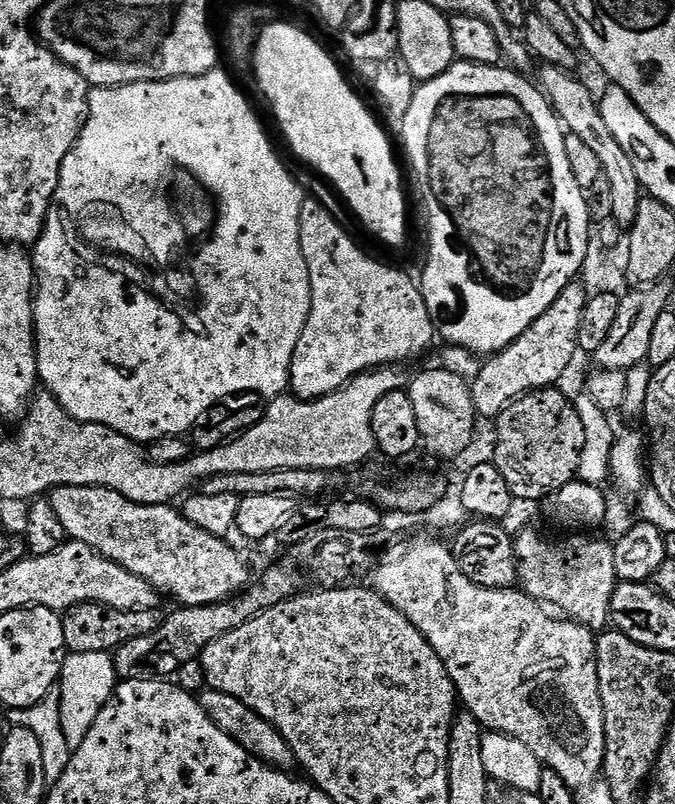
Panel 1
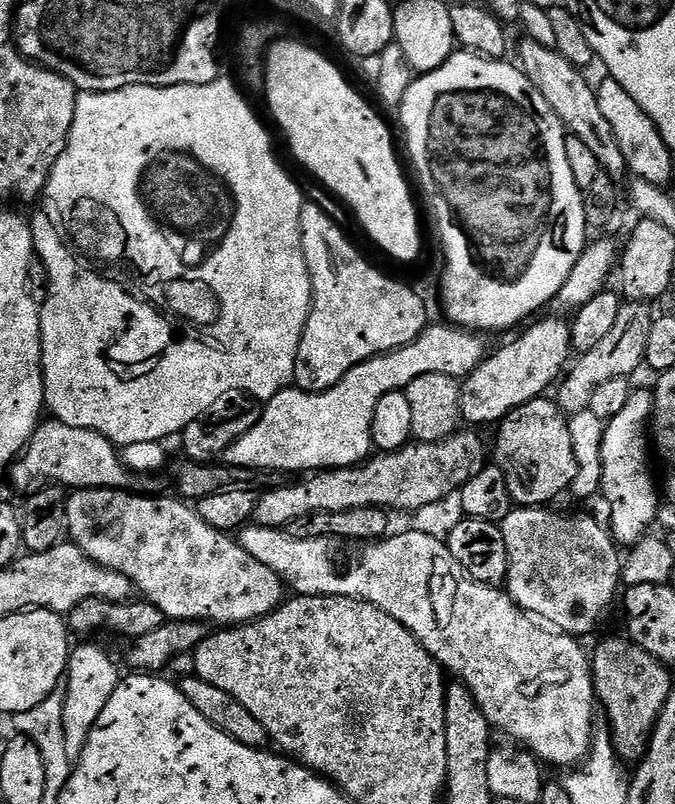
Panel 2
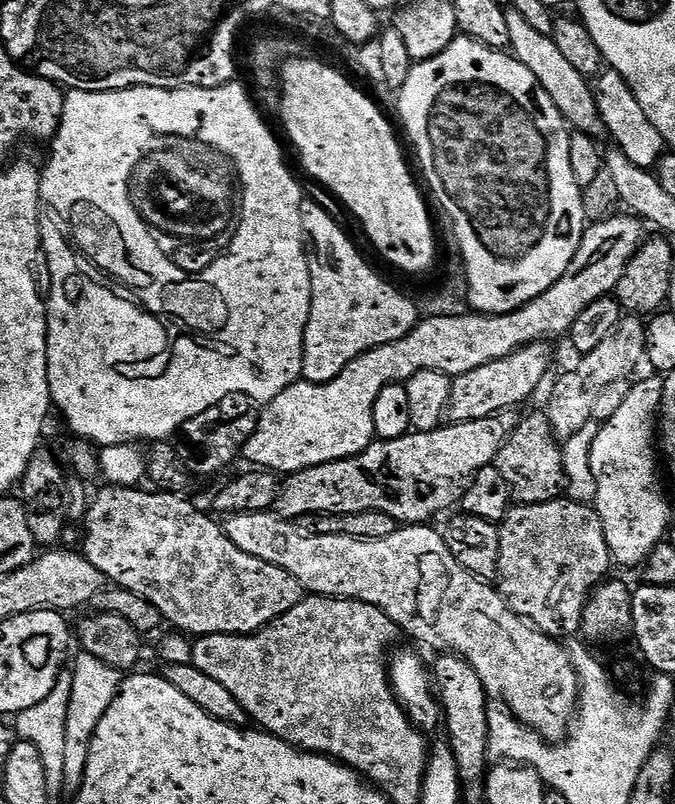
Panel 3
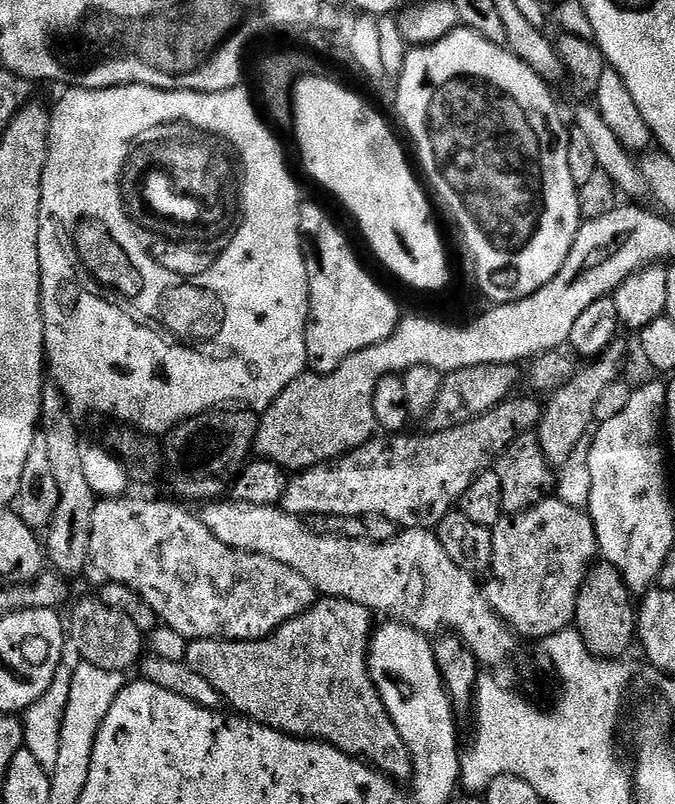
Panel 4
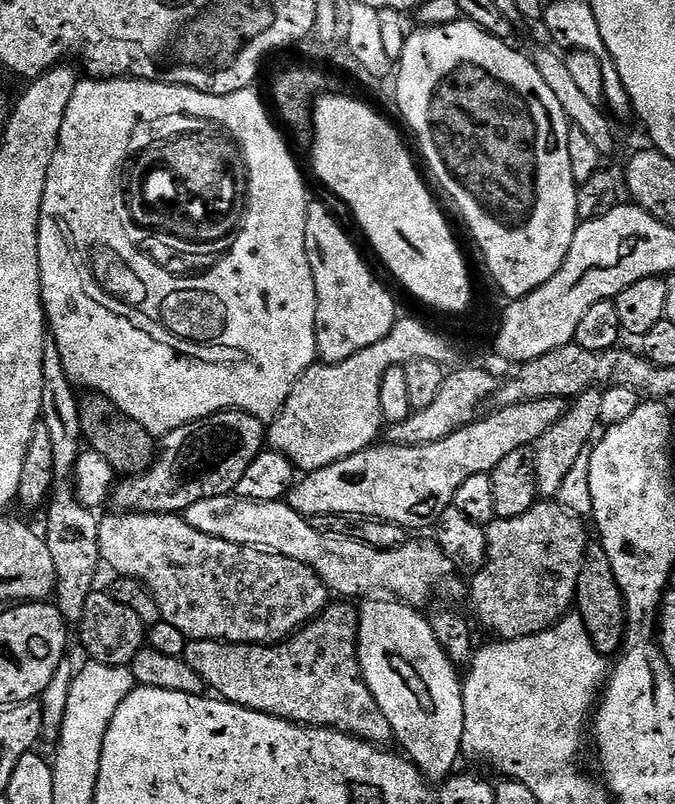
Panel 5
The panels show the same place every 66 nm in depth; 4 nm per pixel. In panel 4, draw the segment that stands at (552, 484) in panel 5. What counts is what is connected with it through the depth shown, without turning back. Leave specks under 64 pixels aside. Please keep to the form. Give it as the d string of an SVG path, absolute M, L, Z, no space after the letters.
M623 343L611 344L589 368L581 367L570 382L566 382L557 392L551 393L547 401L544 417L540 420L538 439L546 458L559 466L570 462L570 454L578 450L578 442L589 439L590 433L596 424L596 411L598 410L598 398L602 398L602 390L610 386L615 380L621 379L620 363L624 360Z

